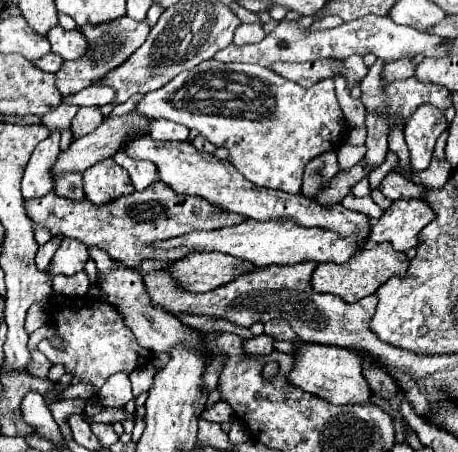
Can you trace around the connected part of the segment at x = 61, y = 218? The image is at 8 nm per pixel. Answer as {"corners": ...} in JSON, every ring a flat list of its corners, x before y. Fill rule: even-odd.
{"corners":[[159,180,147,190,121,196,115,202,103,206,89,204,87,200,65,200,55,196,55,192,49,192,43,198,27,200,25,210,33,222,45,224,53,236,67,236,87,246,99,246,101,250,109,252,109,256,131,268,139,266,139,262,143,260,155,258,157,250,151,246,153,242,183,236,193,230,215,230,223,226,233,226,247,220,247,216,239,216,233,212,211,212,211,204,207,204,207,200,199,196,177,194]]}

